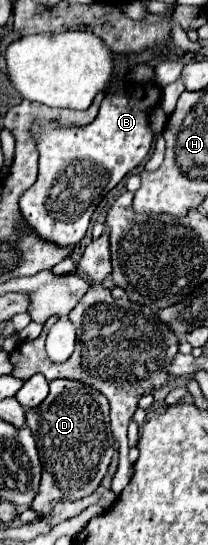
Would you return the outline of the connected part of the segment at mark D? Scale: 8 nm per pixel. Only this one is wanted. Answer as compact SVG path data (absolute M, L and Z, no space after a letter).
M52 380L46 400L26 412L26 424L36 438L42 462L42 482L32 510L46 516L56 502L80 500L98 488L114 454L108 408L108 400L98 390L76 380Z

